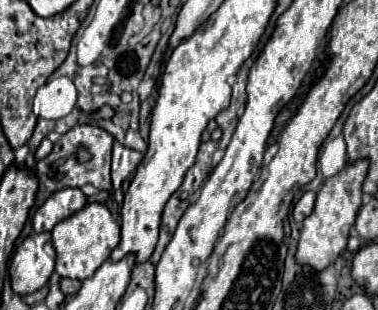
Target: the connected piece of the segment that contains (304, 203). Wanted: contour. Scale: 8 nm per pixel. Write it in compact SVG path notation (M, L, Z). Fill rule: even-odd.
M304 192L302 198L296 202L296 206L292 210L292 216L294 216L294 220L296 220L298 226L302 226L302 220L312 214L314 200L316 200L316 192Z

